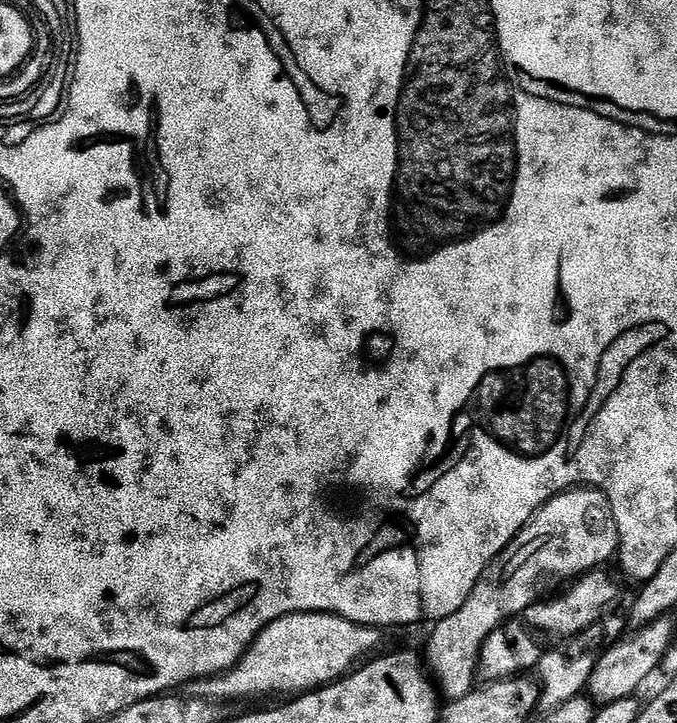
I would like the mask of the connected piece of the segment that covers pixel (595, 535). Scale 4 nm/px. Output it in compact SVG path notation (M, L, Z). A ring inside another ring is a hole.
M577 486L550 498L550 502L546 502L532 515L524 529L492 561L491 566L482 574L482 578L478 578L474 590L470 590L470 598L466 598L466 602L462 602L462 606L458 606L454 614L450 614L444 620L435 621L426 647L426 668L438 685L439 695L445 701L457 700L466 698L466 694L470 694L472 689L477 687L476 667L486 638L490 638L494 630L498 630L509 620L523 614L531 604L537 603L539 596L536 595L540 592L540 583L547 576L579 578L593 568L607 565L607 560L612 555L617 555L621 544L622 537L616 525L616 515L604 492L597 488Z

